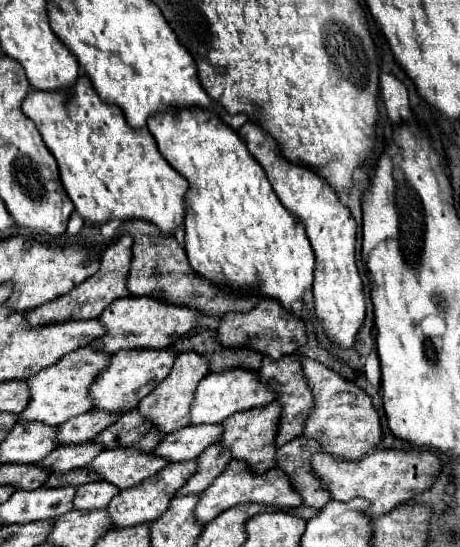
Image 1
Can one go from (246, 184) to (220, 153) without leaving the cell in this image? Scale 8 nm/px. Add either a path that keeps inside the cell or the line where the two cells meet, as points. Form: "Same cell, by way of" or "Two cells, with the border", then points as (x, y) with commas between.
Same cell, by way of (221, 179)

